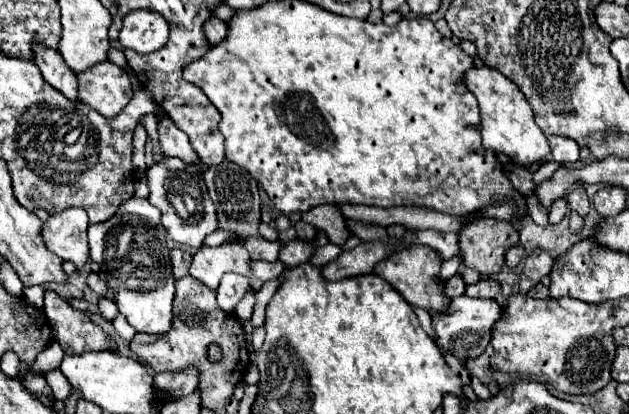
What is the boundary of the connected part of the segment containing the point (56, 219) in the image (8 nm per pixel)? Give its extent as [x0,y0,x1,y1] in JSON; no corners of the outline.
[42,208,88,268]

